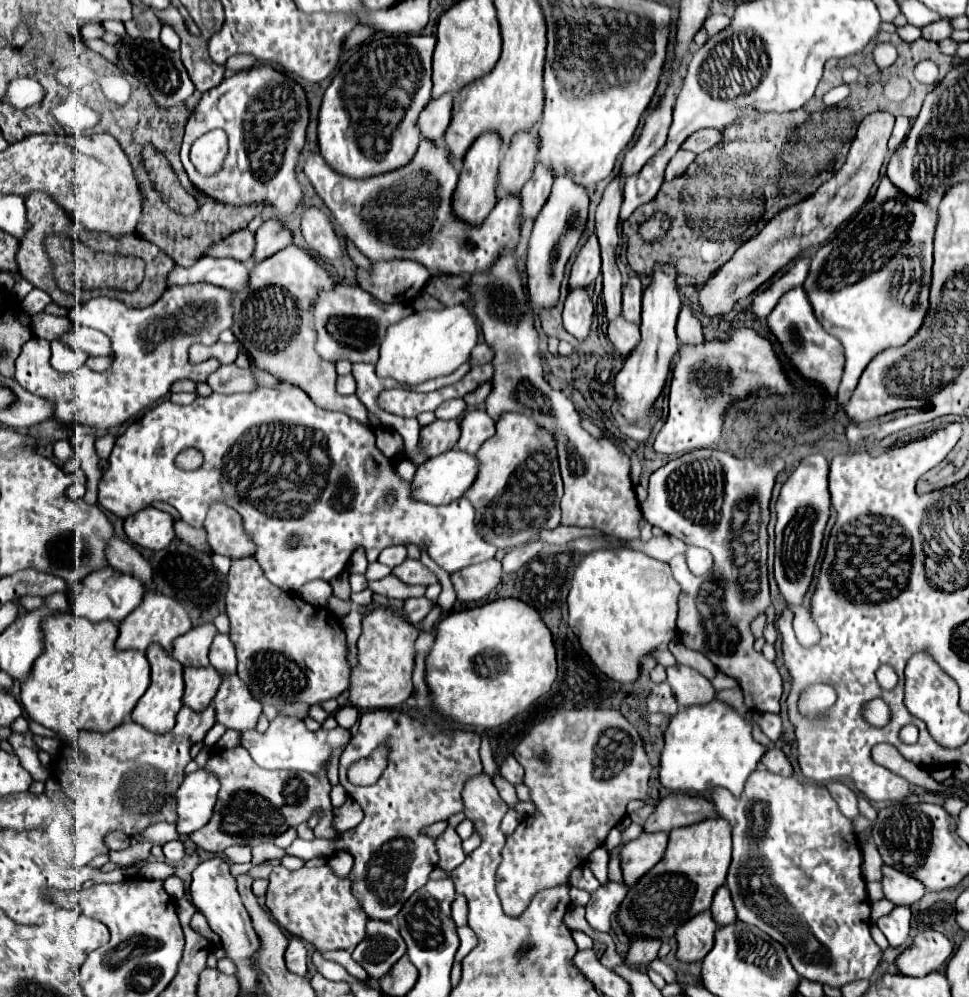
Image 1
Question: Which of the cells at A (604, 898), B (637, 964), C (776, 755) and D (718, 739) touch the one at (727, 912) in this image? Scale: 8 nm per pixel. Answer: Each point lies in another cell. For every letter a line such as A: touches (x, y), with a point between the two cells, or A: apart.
A: apart
B: apart
C: apart
D: apart

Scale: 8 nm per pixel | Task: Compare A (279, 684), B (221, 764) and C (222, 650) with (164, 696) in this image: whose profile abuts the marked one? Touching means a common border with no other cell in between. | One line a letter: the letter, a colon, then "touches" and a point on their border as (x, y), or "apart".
A: apart
B: apart
C: apart

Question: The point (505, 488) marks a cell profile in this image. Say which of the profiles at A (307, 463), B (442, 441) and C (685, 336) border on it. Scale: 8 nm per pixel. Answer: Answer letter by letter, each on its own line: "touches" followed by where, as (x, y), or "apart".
A: touches (477, 527)
B: apart
C: apart

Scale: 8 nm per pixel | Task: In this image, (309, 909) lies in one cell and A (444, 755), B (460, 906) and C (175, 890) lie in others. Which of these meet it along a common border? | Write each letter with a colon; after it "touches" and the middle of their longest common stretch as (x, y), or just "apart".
A: touches (356, 898)
B: apart
C: apart

